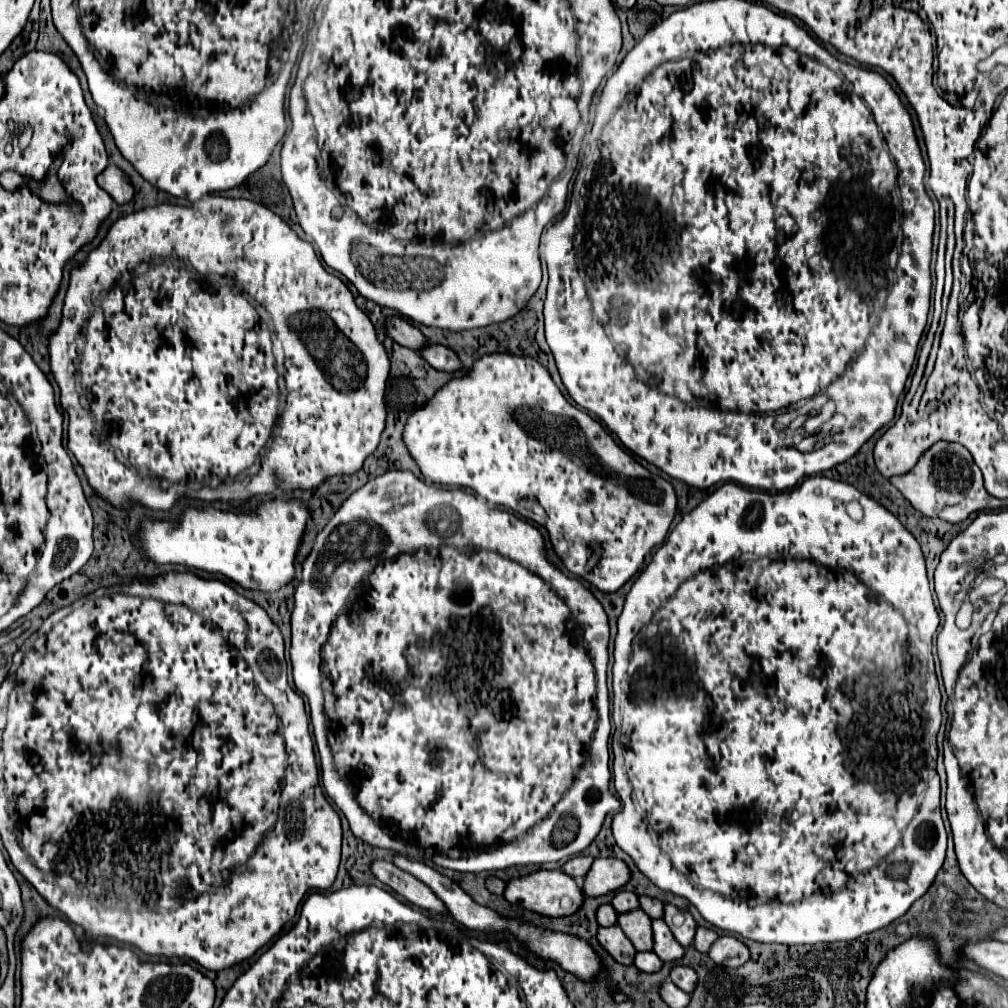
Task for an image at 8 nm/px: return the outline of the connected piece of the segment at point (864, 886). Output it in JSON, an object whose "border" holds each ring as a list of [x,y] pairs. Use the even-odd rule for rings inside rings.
{"border":[[[822,475],[810,476],[808,479],[804,479],[798,487],[794,487],[790,491],[780,491],[780,493],[744,489],[736,483],[724,483],[722,487],[718,487],[694,511],[684,515],[684,519],[670,531],[668,541],[662,543],[662,547],[652,555],[652,563],[648,563],[646,569],[634,581],[630,593],[626,595],[624,611],[618,617],[618,635],[616,635],[616,645],[614,645],[614,667],[612,667],[614,693],[616,693],[616,701],[614,701],[616,731],[612,737],[612,749],[614,749],[612,779],[614,779],[614,789],[616,789],[616,795],[622,803],[622,807],[612,817],[612,835],[616,839],[616,845],[634,859],[640,873],[650,875],[654,885],[688,899],[700,911],[700,915],[714,927],[744,935],[746,939],[752,939],[752,941],[782,943],[787,946],[806,945],[806,943],[812,945],[812,943],[820,943],[820,941],[828,941],[828,943],[830,941],[852,941],[864,933],[882,929],[882,927],[890,925],[894,919],[902,917],[910,909],[910,905],[928,891],[928,887],[932,885],[932,881],[934,881],[936,873],[940,871],[944,857],[946,857],[946,829],[942,823],[940,807],[941,785],[938,773],[936,773],[936,757],[938,757],[936,733],[942,725],[942,711],[940,687],[938,687],[938,679],[934,673],[932,657],[932,646],[938,623],[940,623],[938,610],[933,601],[932,590],[928,585],[926,565],[924,565],[924,555],[920,551],[920,543],[916,543],[916,539],[898,521],[896,515],[892,515],[888,509],[884,509],[874,499],[860,493],[856,487],[852,487],[848,483],[832,481]],[[742,555],[758,555],[758,557],[746,559]],[[624,669],[628,673],[628,681],[626,681],[628,689],[624,689]],[[926,681],[928,681],[928,691],[922,691],[920,687]],[[912,821],[914,821],[912,849],[908,849],[908,857],[884,859],[896,849],[896,845],[900,843],[900,835],[904,835],[904,827],[908,827]]]}

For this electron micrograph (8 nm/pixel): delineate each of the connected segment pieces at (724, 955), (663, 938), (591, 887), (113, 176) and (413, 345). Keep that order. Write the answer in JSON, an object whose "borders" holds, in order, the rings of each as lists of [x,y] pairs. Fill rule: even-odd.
{"borders":[[[[726,935],[726,937],[720,937],[712,943],[708,957],[714,963],[720,963],[724,967],[740,967],[748,961],[750,953],[748,953],[748,947],[740,939]]],[[[652,919],[652,933],[654,933],[654,953],[662,961],[676,961],[684,955],[684,947],[672,937],[668,925],[662,919]]],[[[594,859],[590,871],[584,877],[582,891],[586,897],[598,897],[606,895],[622,885],[626,885],[630,879],[628,867],[620,859]]],[[[116,165],[106,167],[106,171],[98,177],[98,185],[104,191],[108,191],[112,195],[112,199],[120,205],[128,203],[134,197],[134,187],[130,185],[128,177]]],[[[386,317],[384,327],[396,343],[400,343],[408,349],[418,349],[424,343],[428,343],[416,325],[412,325],[410,321],[406,321],[402,317]]]]}

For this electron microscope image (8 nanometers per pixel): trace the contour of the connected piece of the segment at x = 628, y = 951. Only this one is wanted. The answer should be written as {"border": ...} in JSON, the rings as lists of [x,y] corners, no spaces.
{"border":[[[600,927],[598,929],[598,943],[622,965],[632,965],[632,959],[636,955],[636,949],[626,939],[622,929],[616,927]]]}

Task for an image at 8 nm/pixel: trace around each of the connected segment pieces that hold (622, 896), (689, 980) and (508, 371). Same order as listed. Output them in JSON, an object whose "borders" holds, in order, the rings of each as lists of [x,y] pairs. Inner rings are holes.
{"borders":[[[[618,891],[618,893],[614,895],[614,899],[610,901],[610,905],[612,905],[618,913],[636,909],[636,907],[638,907],[638,895],[634,895],[634,893],[630,893],[630,891]]],[[[676,965],[676,967],[672,967],[670,979],[672,979],[682,991],[686,991],[686,993],[692,993],[694,987],[696,987],[696,981],[698,981],[694,969],[690,969],[690,967],[686,967],[686,965]]],[[[486,353],[480,359],[476,359],[472,369],[464,377],[450,379],[444,387],[440,387],[440,391],[436,391],[436,395],[430,401],[426,401],[422,407],[418,407],[408,417],[406,427],[404,427],[404,445],[408,447],[408,453],[412,455],[416,465],[420,467],[426,481],[430,481],[434,485],[454,485],[454,487],[472,489],[476,495],[480,495],[488,503],[504,507],[504,509],[512,509],[520,517],[534,521],[536,525],[542,525],[548,531],[552,549],[558,555],[558,559],[564,563],[564,567],[572,575],[586,579],[590,585],[594,585],[602,593],[616,593],[632,575],[638,573],[638,569],[644,565],[644,559],[650,555],[650,551],[664,541],[664,537],[670,529],[670,523],[676,515],[676,507],[678,507],[678,497],[676,497],[672,483],[666,481],[664,477],[652,475],[648,469],[644,469],[630,453],[626,453],[614,441],[614,437],[596,419],[592,419],[582,409],[570,405],[562,397],[562,393],[558,391],[548,369],[544,365],[540,365],[534,357],[520,357],[520,355],[512,355],[512,353]],[[528,499],[536,499],[538,505],[526,505]]]]}

